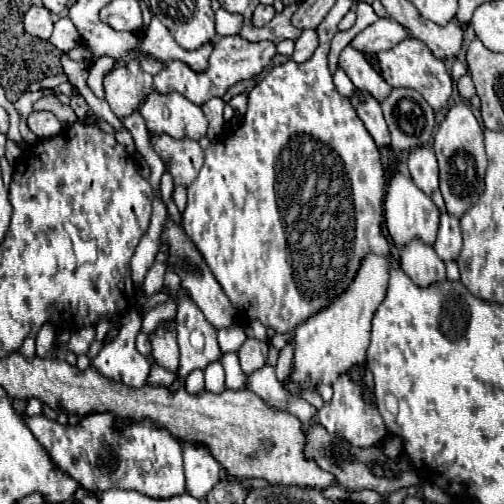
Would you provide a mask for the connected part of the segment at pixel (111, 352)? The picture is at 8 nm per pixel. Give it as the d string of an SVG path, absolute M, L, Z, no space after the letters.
M136 309L126 311L120 317L118 337L106 343L92 361L92 367L100 369L104 377L112 377L112 381L124 381L124 385L132 385L134 389L146 385L150 371L150 361L134 347L134 339L140 331L140 321L142 317Z

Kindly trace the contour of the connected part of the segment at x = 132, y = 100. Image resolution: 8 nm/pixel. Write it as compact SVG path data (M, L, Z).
M128 61L128 65L106 73L104 91L110 109L122 119L140 111L144 97L152 91L152 75L142 73L138 61Z

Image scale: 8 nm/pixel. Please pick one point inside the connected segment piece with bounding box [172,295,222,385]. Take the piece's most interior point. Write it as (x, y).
(197, 338)

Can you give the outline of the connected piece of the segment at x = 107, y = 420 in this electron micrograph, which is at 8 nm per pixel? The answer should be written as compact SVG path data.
M92 413L84 417L78 427L60 425L44 415L24 415L24 423L52 457L52 461L66 473L68 465L72 465L72 459L80 459L80 455L86 453L94 469L98 491L104 491L112 485L124 490L136 490L136 483L140 493L154 499L168 499L186 491L182 445L166 429L156 429L148 419L124 427L122 431L114 429L114 415L110 413Z

